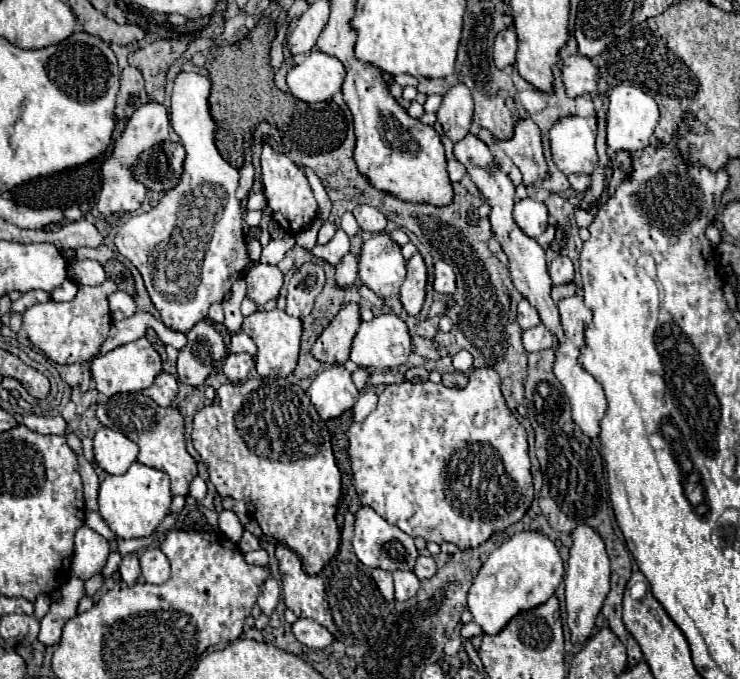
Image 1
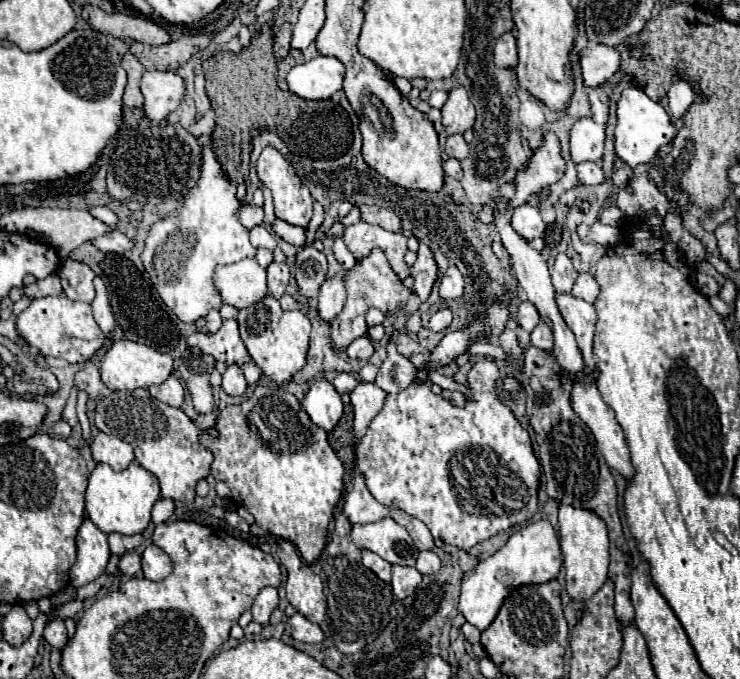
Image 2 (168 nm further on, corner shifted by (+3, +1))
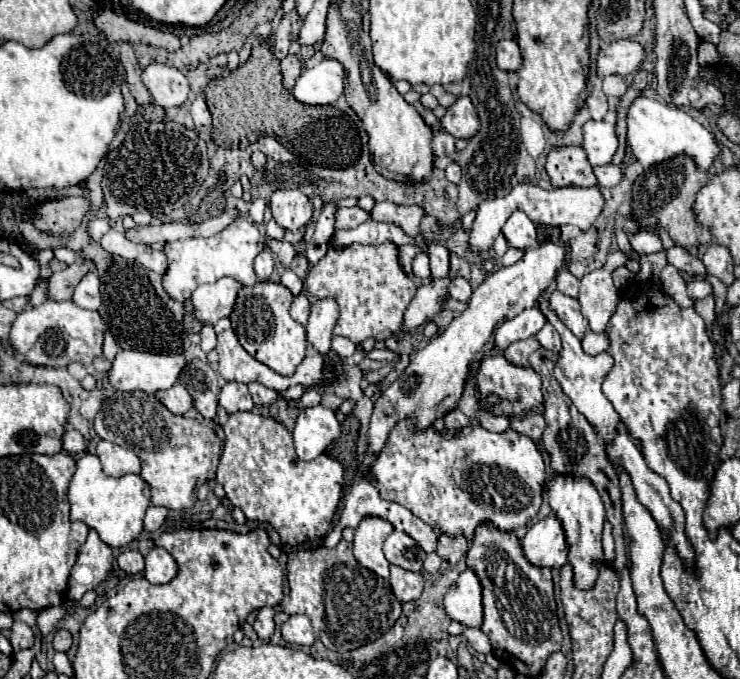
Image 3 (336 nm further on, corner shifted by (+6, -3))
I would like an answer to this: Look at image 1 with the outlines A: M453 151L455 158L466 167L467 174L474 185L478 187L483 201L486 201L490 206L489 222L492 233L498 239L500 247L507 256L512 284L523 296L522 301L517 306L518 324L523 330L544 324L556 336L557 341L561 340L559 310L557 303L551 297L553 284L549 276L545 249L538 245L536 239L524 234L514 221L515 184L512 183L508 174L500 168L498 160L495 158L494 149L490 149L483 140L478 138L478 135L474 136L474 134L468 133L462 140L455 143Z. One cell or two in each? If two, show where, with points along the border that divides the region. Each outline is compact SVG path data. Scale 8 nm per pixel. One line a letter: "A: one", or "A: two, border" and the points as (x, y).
A: two, border (523, 299), (536, 310), (541, 323)

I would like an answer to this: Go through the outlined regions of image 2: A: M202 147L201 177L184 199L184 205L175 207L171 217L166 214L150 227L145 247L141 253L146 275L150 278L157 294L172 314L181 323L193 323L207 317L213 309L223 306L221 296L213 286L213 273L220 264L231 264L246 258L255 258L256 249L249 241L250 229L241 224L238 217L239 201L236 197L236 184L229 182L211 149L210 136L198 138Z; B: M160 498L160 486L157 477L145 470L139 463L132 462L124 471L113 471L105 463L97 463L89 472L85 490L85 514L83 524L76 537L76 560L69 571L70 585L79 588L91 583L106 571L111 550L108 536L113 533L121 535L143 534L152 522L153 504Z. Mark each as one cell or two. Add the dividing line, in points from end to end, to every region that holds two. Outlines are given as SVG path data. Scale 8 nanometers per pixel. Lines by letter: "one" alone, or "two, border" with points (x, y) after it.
A: one
B: two, border (86, 518), (88, 517), (107, 536)

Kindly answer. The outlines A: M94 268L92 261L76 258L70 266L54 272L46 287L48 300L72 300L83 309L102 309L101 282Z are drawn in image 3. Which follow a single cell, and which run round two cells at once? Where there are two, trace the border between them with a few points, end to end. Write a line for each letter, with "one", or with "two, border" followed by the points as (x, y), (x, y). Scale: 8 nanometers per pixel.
A: two, border (93, 269), (88, 270), (73, 287), (71, 299)

